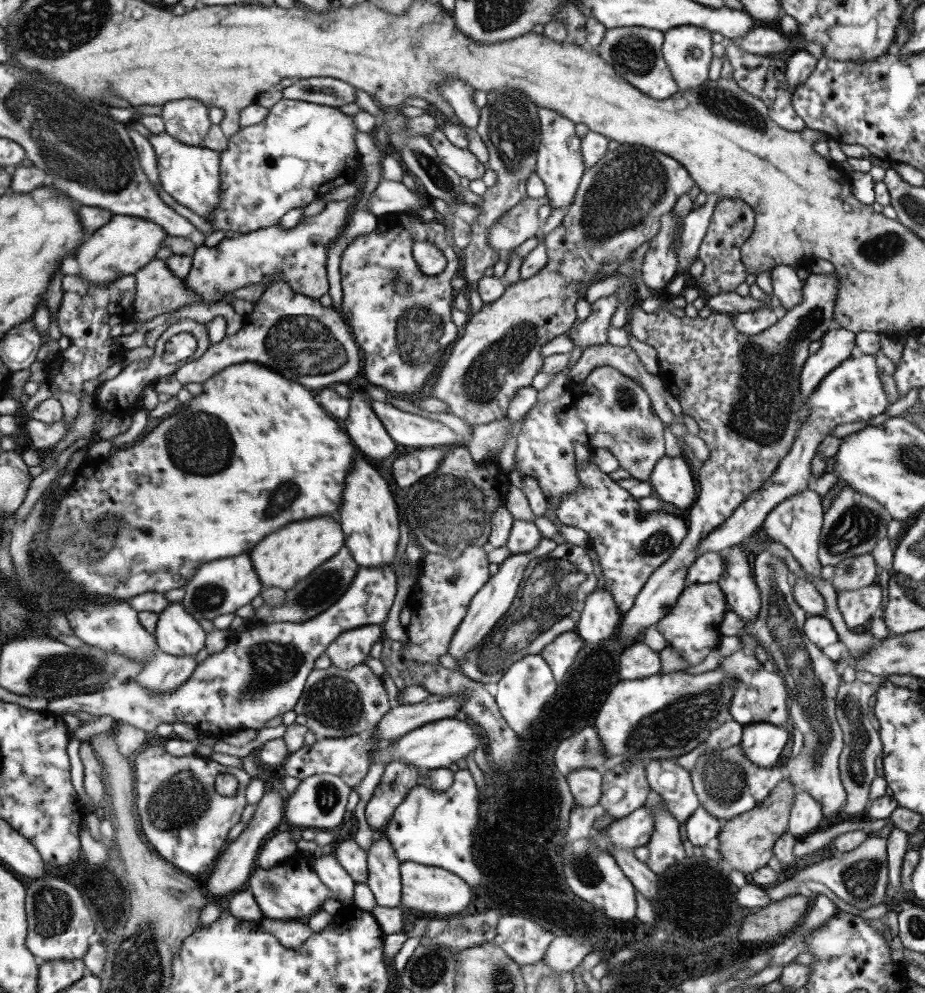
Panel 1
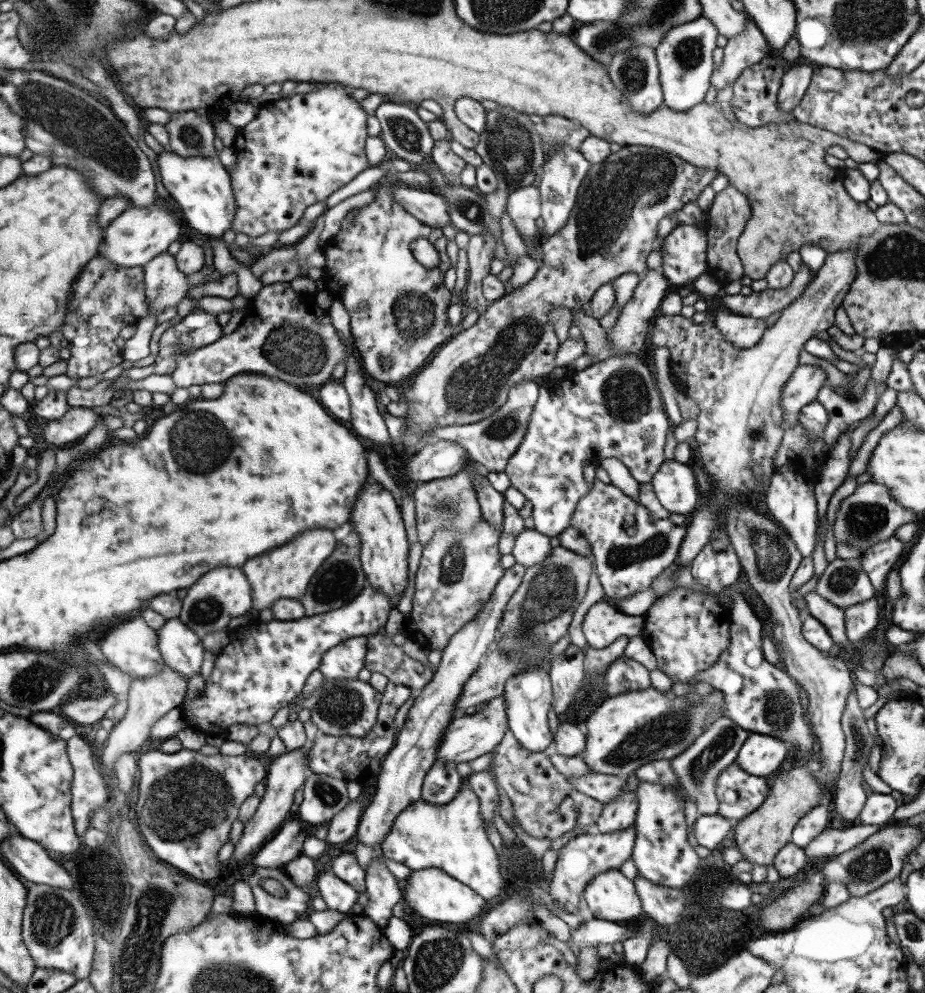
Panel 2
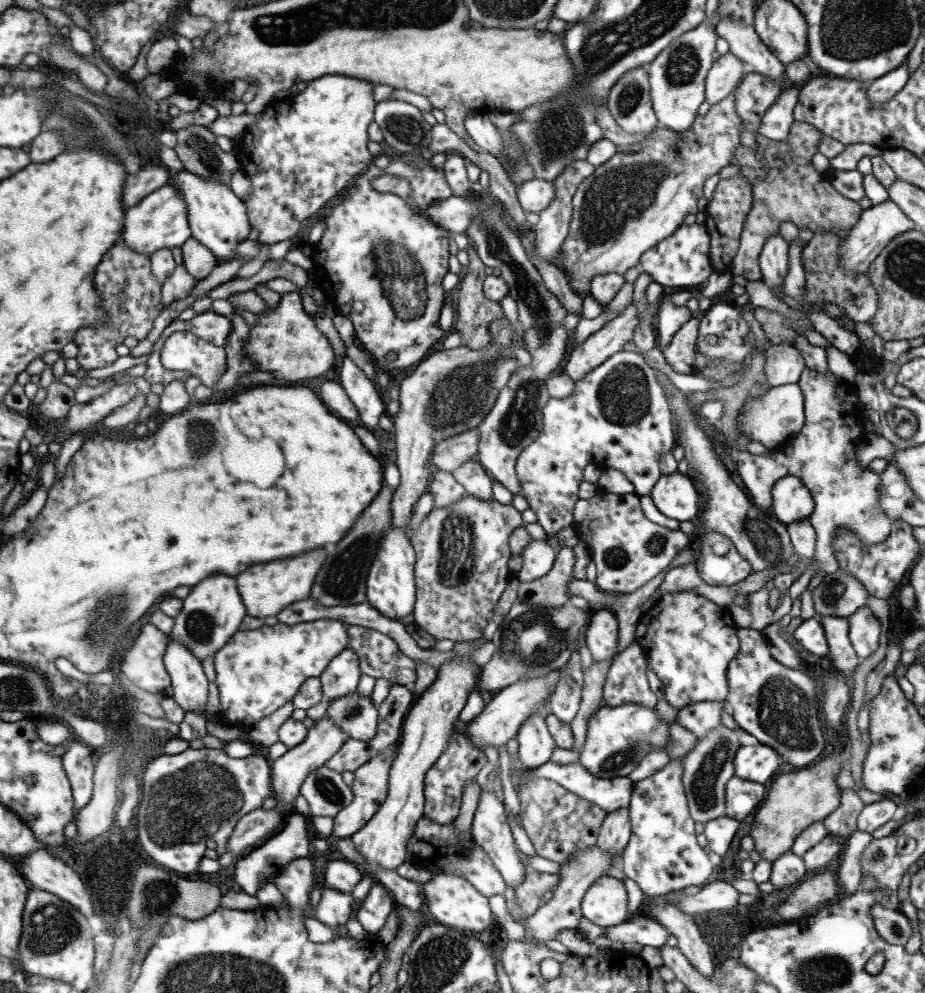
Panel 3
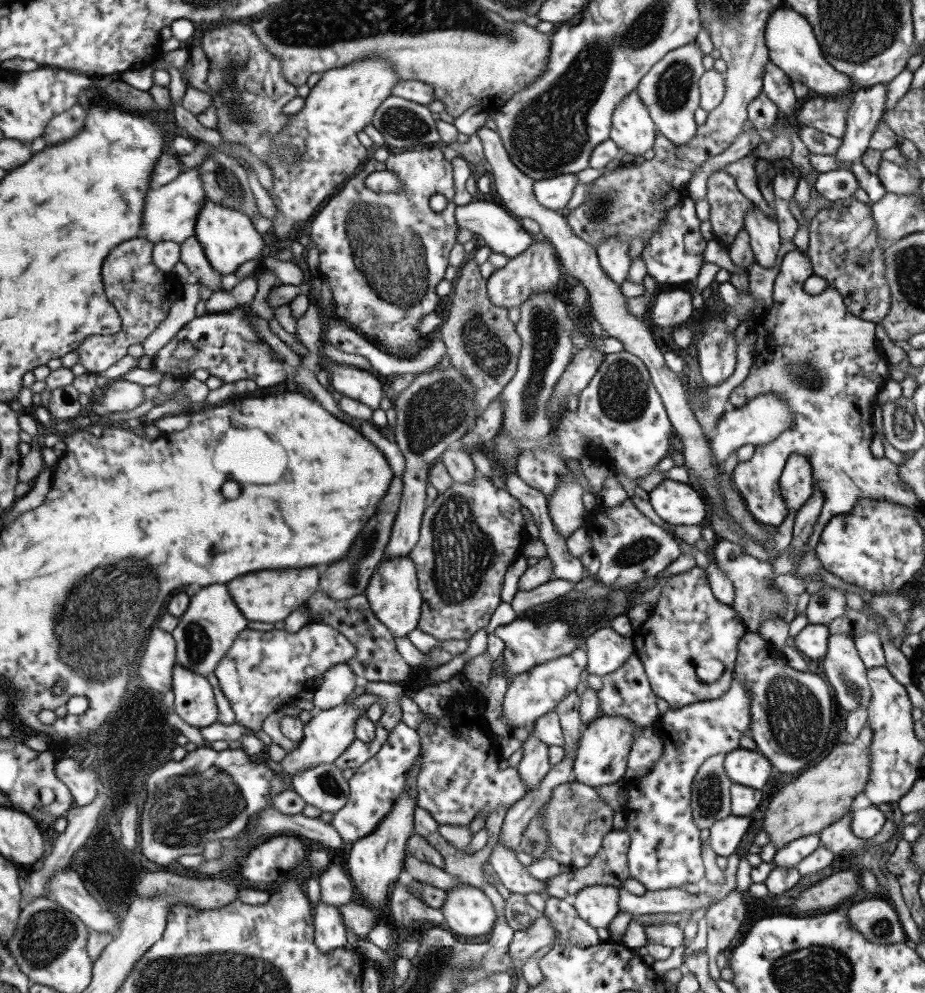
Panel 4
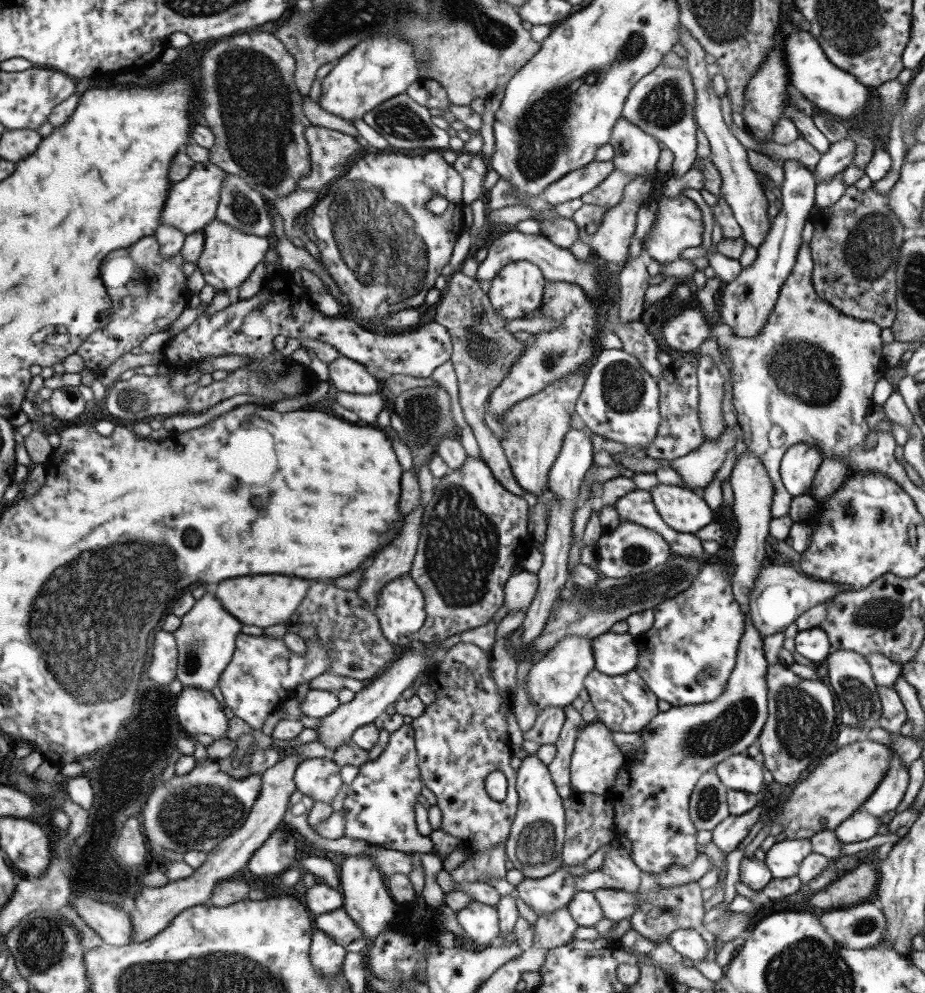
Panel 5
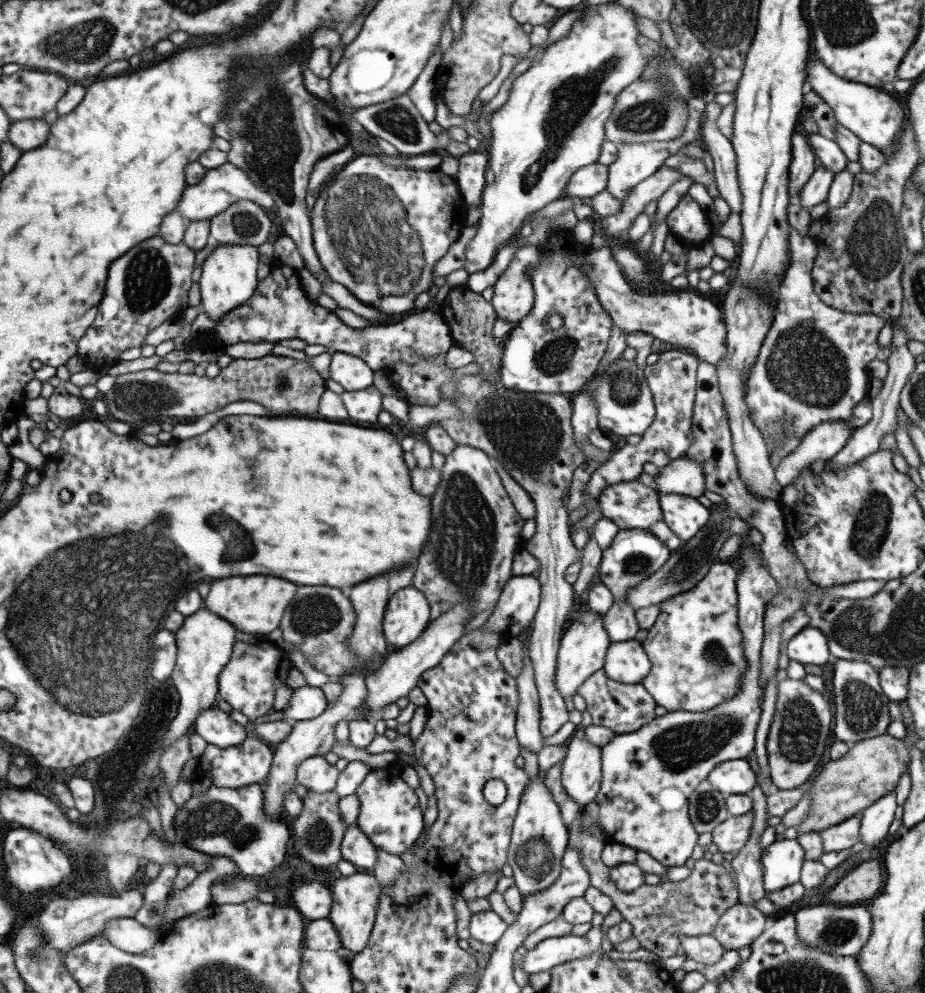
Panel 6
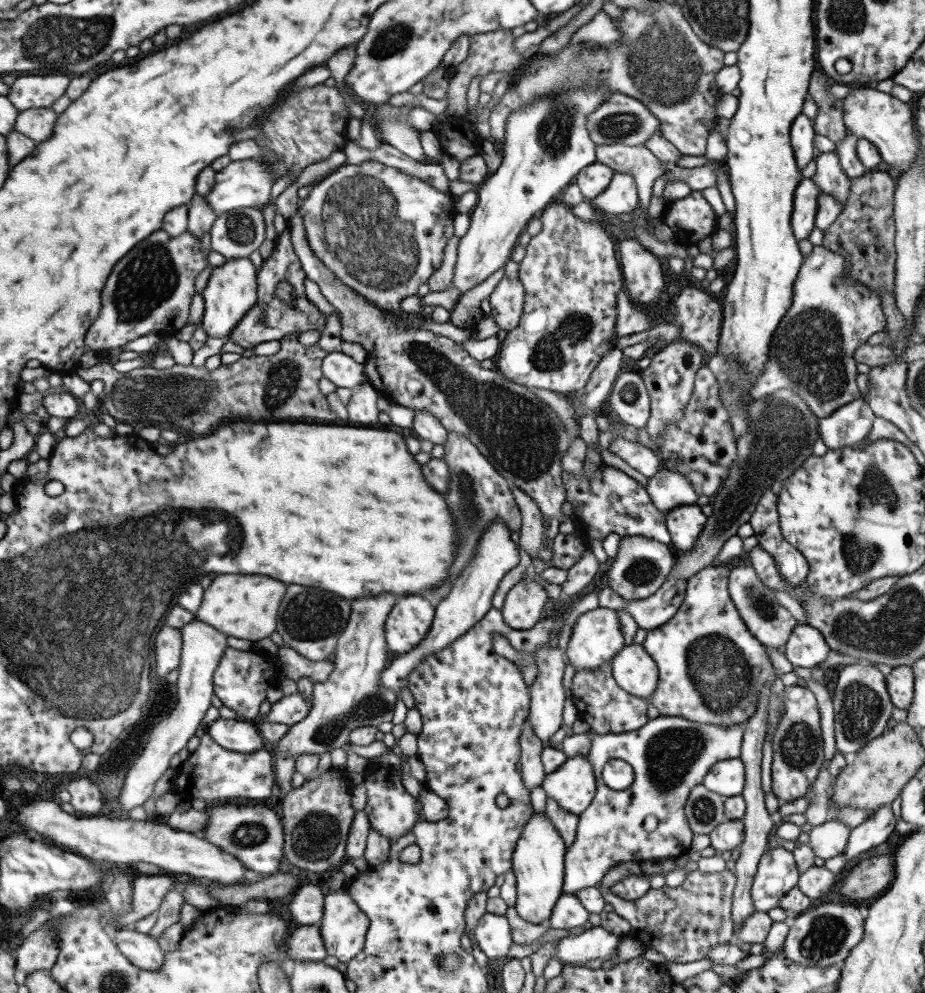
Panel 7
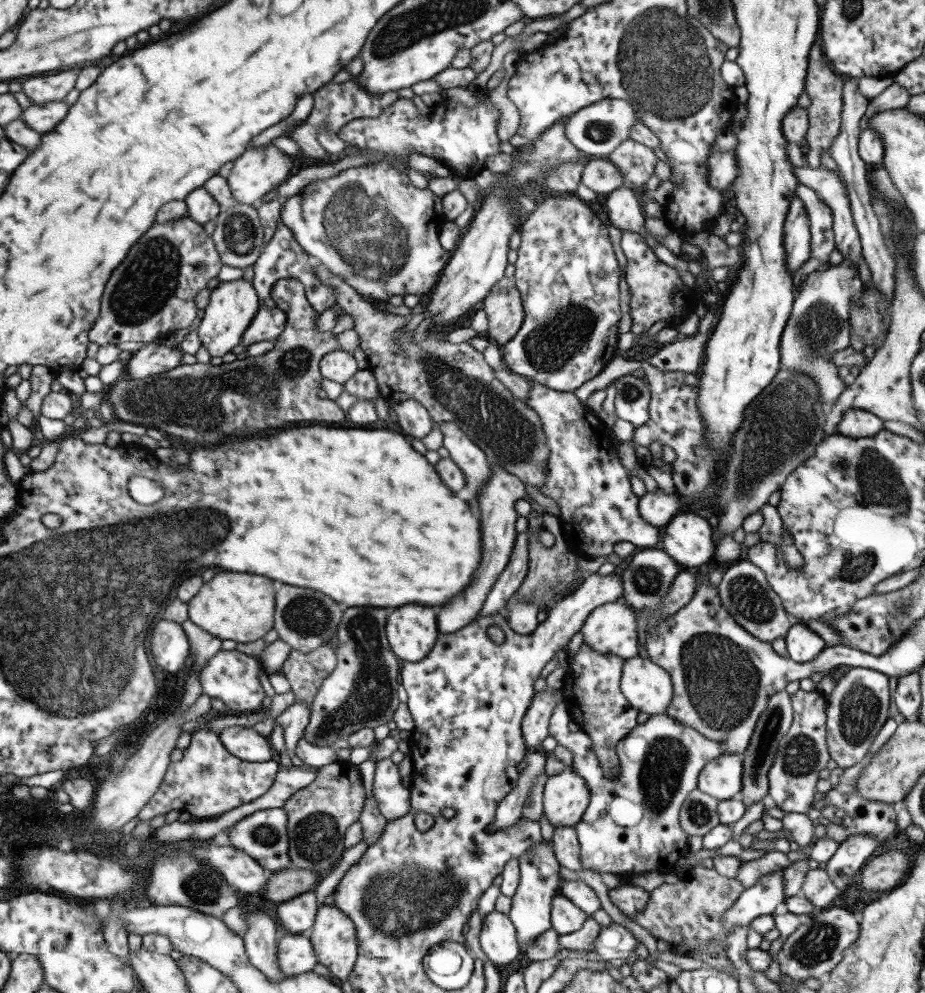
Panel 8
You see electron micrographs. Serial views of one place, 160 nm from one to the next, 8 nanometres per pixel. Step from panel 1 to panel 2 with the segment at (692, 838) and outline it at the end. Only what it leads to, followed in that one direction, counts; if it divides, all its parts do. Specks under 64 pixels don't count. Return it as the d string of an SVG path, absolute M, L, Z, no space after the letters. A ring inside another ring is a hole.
M719 814L698 816L693 824L693 836L699 846L709 850L718 848L719 843L731 830L733 821L723 818Z

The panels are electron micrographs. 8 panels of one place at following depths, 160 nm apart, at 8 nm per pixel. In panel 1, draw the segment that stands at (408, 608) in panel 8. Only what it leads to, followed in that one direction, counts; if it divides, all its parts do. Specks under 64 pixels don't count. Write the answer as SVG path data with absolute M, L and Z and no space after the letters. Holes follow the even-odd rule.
M355 460L343 486L343 500L336 519L343 533L344 546L359 567L383 568L392 562L399 539L397 511L387 481L377 473L374 463Z

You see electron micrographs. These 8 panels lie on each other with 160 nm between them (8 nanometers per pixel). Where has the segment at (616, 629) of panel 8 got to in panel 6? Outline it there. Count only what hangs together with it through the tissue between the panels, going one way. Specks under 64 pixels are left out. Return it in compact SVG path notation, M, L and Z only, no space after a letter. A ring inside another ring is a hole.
M595 612L578 614L565 625L560 636L558 651L556 654L555 689L562 697L573 696L577 688L593 672L600 670L603 666L605 651L610 640L603 628L603 618Z

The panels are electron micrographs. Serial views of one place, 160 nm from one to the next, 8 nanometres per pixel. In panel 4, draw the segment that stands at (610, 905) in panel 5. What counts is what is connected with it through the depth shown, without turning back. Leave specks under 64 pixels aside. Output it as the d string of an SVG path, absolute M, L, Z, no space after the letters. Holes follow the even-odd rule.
M619 887L617 904L619 911L628 912L635 917L641 914L657 914L657 912L663 912L663 914L691 913L706 906L709 901L699 892L689 894L682 887L645 891L640 896L633 895Z

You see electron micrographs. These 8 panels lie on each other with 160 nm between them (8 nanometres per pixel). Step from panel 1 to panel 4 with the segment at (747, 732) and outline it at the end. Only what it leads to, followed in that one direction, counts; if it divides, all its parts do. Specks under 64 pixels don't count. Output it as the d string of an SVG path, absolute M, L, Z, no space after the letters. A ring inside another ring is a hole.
M737 747L724 755L723 768L729 780L755 790L763 788L771 767L770 762L757 750Z

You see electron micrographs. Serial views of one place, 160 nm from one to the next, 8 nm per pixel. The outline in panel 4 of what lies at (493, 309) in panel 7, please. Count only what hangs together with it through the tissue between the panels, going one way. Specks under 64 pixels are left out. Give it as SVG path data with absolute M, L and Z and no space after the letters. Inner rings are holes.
M535 237L535 242L530 244L525 251L510 258L506 264L495 269L486 279L487 298L495 305L503 308L519 306L533 293L540 293L543 289L549 290L559 280L558 260L554 255L552 244L542 237Z

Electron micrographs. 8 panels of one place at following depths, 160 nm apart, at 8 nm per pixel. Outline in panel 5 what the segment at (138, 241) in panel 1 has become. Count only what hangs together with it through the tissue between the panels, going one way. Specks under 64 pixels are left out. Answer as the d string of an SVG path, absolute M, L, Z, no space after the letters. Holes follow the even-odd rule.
M209 161L194 163L191 170L181 180L171 184L166 207L161 214L161 223L178 228L184 235L199 231L217 217L219 190L225 172Z

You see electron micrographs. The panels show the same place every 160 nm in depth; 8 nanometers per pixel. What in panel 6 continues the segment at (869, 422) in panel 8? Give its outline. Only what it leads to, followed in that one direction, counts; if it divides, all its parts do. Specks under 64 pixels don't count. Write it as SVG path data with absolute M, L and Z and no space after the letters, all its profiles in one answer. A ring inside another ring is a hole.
M865 398L858 402L852 410L851 416L839 422L820 422L817 426L813 427L809 432L806 432L798 442L798 445L788 452L780 460L779 464L774 468L774 477L779 486L789 486L799 476L799 473L808 468L813 460L827 461L845 444L849 435L859 427L862 427L872 417L872 410L870 400Z

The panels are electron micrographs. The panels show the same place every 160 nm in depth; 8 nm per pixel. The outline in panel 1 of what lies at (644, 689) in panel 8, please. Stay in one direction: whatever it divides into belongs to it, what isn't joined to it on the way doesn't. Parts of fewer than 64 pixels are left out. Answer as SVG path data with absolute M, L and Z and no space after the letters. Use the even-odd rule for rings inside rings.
M605 588L594 589L586 597L575 631L582 640L599 644L616 634L621 626L622 613Z

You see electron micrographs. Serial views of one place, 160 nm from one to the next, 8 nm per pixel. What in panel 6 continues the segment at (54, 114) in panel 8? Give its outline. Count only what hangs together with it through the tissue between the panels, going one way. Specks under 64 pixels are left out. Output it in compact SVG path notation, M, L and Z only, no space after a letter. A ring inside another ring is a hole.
M27 119L13 122L8 140L23 151L33 151L47 142L52 125L43 119Z

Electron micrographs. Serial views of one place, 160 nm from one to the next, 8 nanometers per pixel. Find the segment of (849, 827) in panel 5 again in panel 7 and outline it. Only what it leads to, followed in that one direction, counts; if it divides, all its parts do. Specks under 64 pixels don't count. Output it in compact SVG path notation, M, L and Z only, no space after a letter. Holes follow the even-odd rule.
M829 819L808 831L808 843L817 858L827 860L842 854L851 828L843 822Z

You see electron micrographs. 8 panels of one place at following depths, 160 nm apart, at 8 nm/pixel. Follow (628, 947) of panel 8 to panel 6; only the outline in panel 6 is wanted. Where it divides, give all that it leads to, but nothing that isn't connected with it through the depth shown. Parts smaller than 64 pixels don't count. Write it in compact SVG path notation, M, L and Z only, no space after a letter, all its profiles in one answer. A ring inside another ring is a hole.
M592 926L585 935L565 935L545 938L538 942L532 950L522 957L519 968L530 977L537 972L545 972L563 961L587 956L595 951L602 951L601 931L599 926Z

